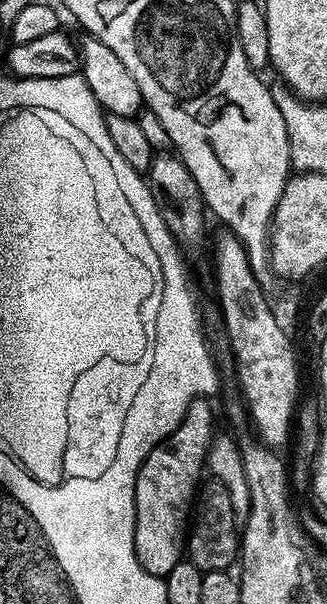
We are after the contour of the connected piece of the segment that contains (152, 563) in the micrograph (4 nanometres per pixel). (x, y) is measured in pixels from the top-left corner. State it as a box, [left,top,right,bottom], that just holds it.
[135,398,215,578]

